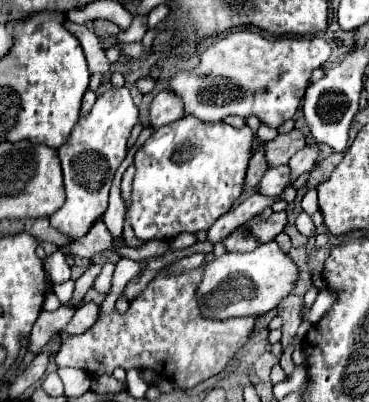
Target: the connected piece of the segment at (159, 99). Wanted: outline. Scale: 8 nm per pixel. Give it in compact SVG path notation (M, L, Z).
M168 90L156 94L150 104L150 126L158 130L160 126L170 124L178 118L182 118L182 100L178 100L178 96Z

